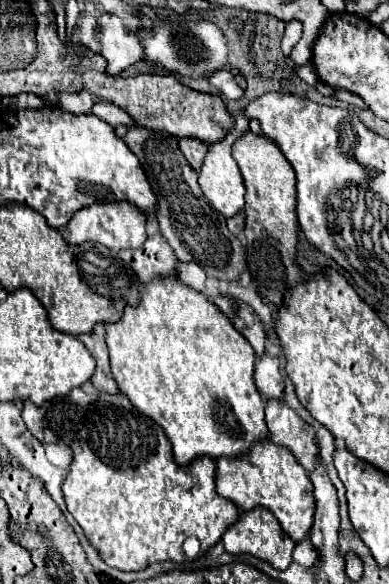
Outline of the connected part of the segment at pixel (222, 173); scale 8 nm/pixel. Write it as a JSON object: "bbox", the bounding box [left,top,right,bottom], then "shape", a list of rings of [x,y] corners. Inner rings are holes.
{"bbox":[199,110,249,216],"shape":[[[245,110],[235,112],[233,120],[235,120],[235,124],[229,130],[229,134],[225,134],[223,140],[219,140],[219,142],[215,142],[215,144],[209,146],[209,152],[207,152],[205,162],[201,166],[201,172],[199,172],[199,184],[201,184],[201,190],[203,190],[205,198],[221,214],[225,214],[225,216],[233,216],[233,214],[241,212],[243,210],[243,204],[245,204],[245,200],[243,200],[243,196],[245,196],[245,184],[243,184],[243,176],[239,172],[239,166],[237,166],[237,162],[231,156],[231,144],[249,128],[249,120],[245,116]]]}

